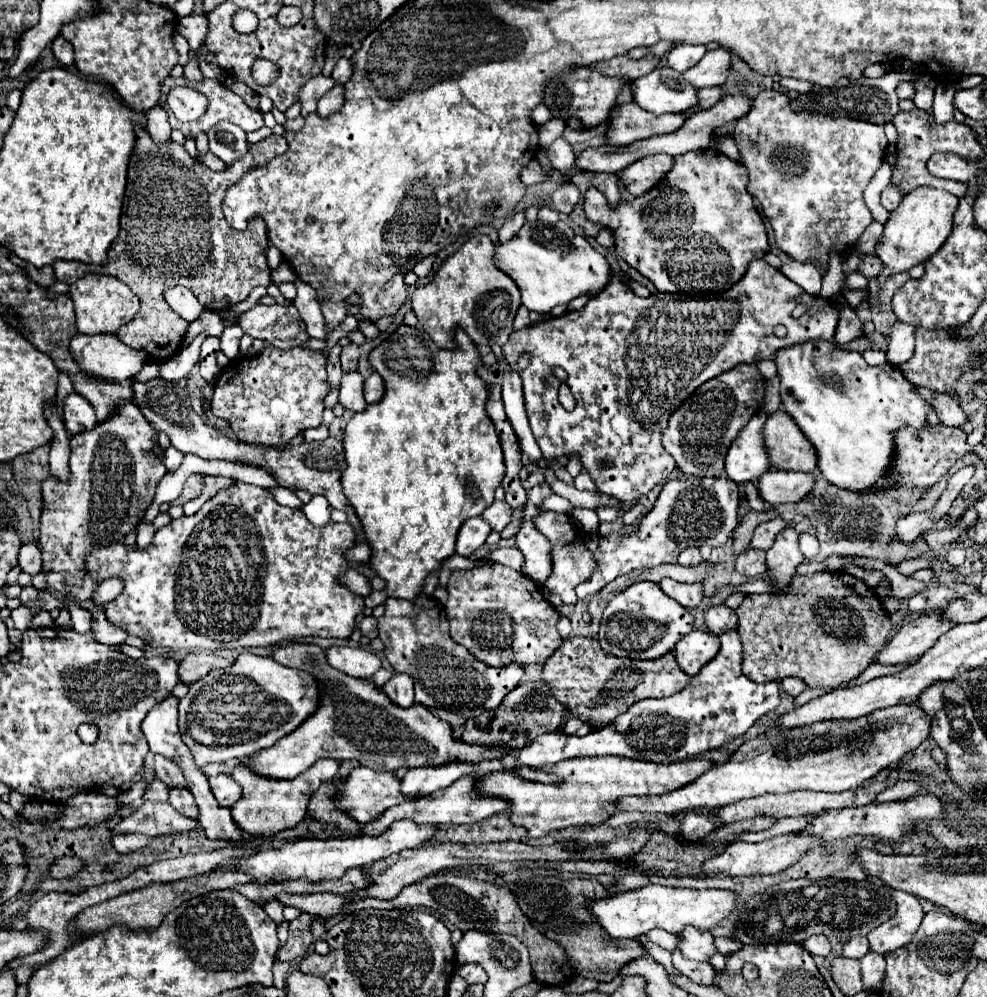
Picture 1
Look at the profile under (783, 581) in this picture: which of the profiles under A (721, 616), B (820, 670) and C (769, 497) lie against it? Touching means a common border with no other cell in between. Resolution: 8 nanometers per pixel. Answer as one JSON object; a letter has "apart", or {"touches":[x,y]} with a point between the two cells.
{"A":"apart","B":{"touches":[787,588]},"C":"apart"}

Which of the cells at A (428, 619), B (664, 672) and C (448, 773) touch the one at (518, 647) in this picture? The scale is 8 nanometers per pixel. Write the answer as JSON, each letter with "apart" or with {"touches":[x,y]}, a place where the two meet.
{"A":{"touches":[467,648]},"B":{"touches":[553,652]},"C":"apart"}

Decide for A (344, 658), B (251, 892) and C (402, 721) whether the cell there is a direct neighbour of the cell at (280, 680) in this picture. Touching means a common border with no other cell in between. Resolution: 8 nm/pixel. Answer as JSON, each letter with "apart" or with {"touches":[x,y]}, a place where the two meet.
{"A":"apart","B":"apart","C":{"touches":[307,716]}}

